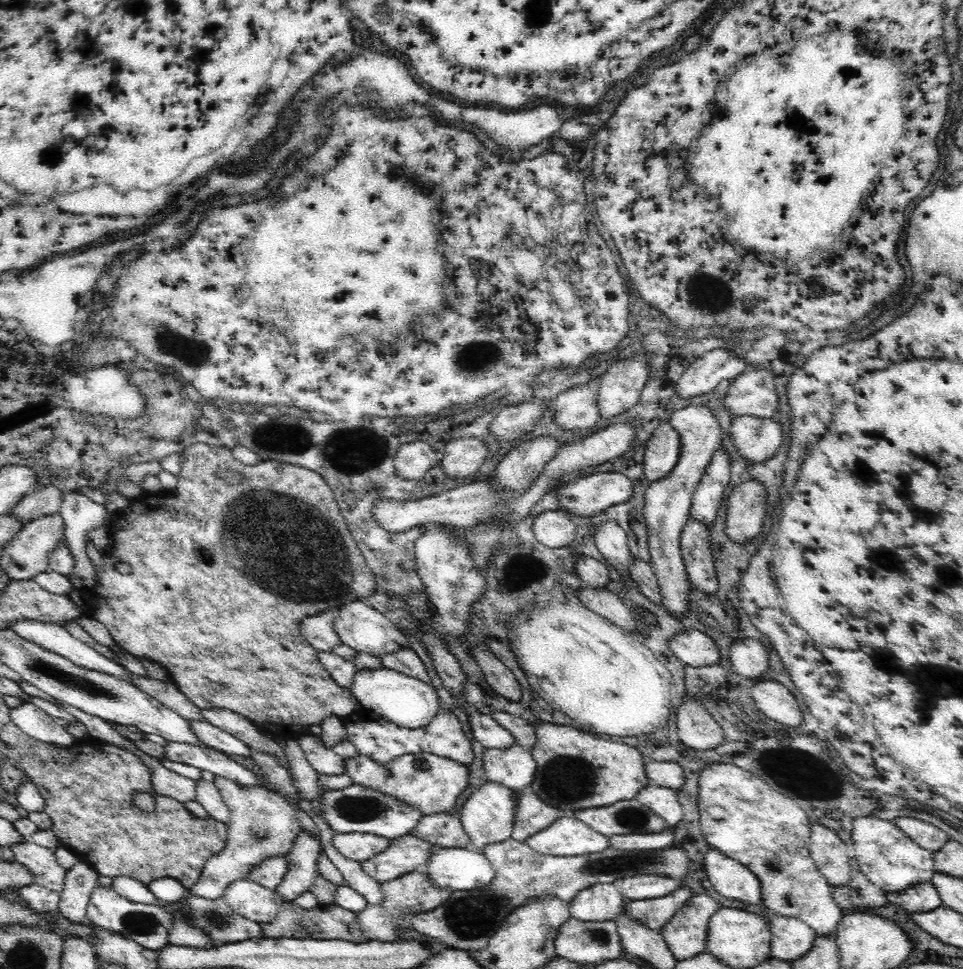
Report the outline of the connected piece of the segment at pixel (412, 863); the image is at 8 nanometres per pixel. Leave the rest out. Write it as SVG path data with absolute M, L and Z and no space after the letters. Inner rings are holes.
M413 834L391 842L391 845L376 856L361 863L364 872L379 884L394 880L404 872L421 870L430 860L433 852L444 849Z

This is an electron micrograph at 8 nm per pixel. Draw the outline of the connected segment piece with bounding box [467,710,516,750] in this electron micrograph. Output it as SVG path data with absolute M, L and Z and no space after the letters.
M472 710L472 714L468 714L467 723L471 725L474 739L486 749L504 750L516 745L512 733L491 715L483 715L479 711Z

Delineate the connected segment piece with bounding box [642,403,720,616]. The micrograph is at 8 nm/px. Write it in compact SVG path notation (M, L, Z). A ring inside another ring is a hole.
M688 403L686 408L674 412L669 423L670 426L674 428L674 431L680 435L680 455L678 462L666 477L652 482L647 486L644 500L642 500L642 515L647 530L648 552L650 555L649 563L655 572L658 584L662 590L663 599L661 604L664 605L664 608L666 608L670 614L683 616L684 612L686 612L686 604L689 603L688 596L691 590L691 584L688 583L688 577L686 577L685 564L683 563L683 556L681 555L680 537L682 529L684 529L686 522L688 522L690 518L689 508L691 506L692 495L694 495L706 468L710 465L712 456L720 449L720 425L718 425L718 419L712 415L712 411L710 411L708 407L704 407L704 405L694 406L691 403Z

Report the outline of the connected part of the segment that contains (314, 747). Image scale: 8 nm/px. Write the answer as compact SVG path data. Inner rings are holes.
M307 732L296 737L304 757L310 766L319 774L326 776L338 776L344 774L346 759L338 756L332 749L322 745L321 740L316 740L314 735Z

